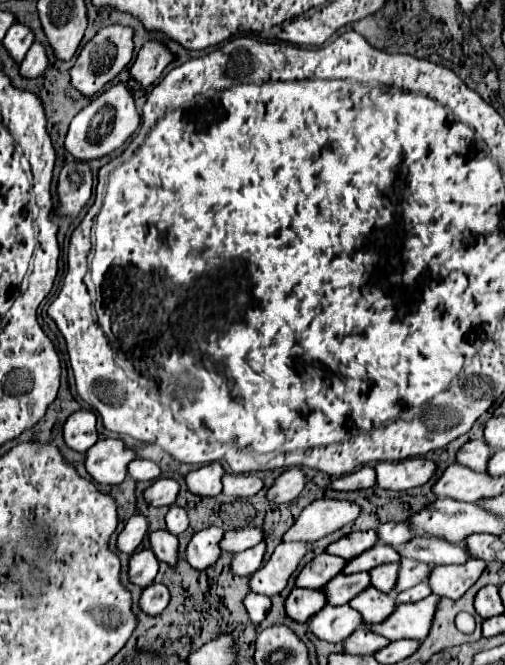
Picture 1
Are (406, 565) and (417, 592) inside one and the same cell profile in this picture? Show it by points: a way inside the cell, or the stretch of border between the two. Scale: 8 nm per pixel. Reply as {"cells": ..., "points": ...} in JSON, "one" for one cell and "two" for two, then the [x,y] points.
{"cells":"two","points":[[395,598],[399,592],[404,592],[405,590],[408,590],[409,588],[412,588],[413,586],[420,584],[421,582],[426,582]]}

